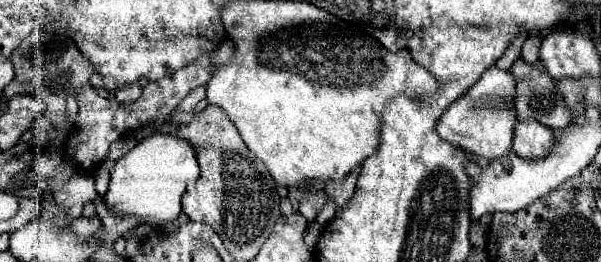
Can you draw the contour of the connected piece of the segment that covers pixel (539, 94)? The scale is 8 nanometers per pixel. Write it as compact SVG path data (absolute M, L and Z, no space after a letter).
M518 59L510 73L516 79L516 95L514 95L514 105L516 105L516 113L518 119L528 119L534 117L538 123L550 127L550 129L562 129L572 121L570 111L566 111L566 103L562 103L562 99L558 99L558 91L554 91L554 81L548 75L546 67L538 61L538 63L526 63L522 59Z

